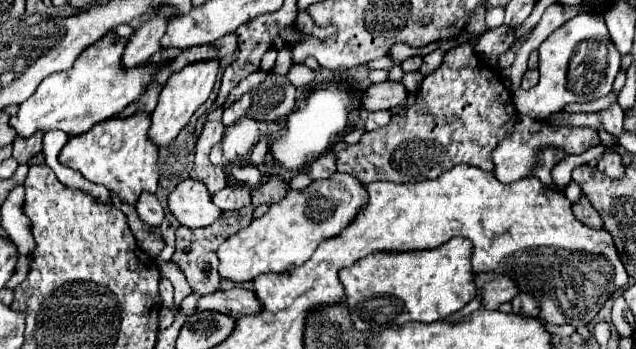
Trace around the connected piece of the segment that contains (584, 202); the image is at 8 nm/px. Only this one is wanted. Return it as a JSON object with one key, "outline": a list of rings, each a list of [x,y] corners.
{"outline":[[[582,197],[580,203],[576,203],[576,205],[572,207],[572,211],[574,211],[574,215],[576,215],[576,219],[578,219],[580,223],[584,223],[584,225],[588,225],[588,227],[592,227],[592,229],[604,229],[598,211],[594,211],[594,207],[590,207],[590,201],[588,201],[586,197]]]}

